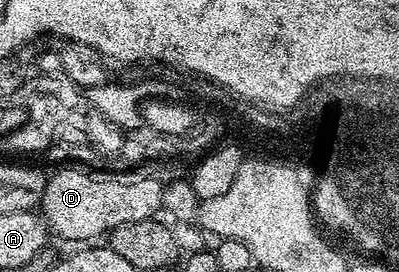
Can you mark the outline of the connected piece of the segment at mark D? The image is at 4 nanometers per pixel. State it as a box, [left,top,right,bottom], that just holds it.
[40,166,163,242]

